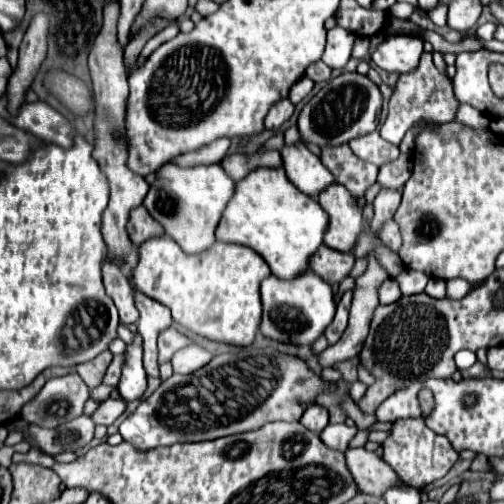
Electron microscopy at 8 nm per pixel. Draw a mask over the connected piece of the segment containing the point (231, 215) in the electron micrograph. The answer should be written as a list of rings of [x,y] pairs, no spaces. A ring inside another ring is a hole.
[[[258,169],[258,173],[250,173],[246,181],[238,181],[238,189],[230,199],[230,205],[226,205],[226,213],[222,215],[222,225],[218,225],[218,241],[238,243],[254,249],[266,259],[272,275],[290,281],[310,269],[310,257],[324,245],[326,229],[328,215],[324,213],[320,203],[314,197],[298,191],[284,175],[284,169]]]

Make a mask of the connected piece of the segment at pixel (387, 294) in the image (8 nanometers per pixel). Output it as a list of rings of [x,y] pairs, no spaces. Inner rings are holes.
[[[386,279],[386,281],[378,287],[378,297],[380,297],[380,303],[382,303],[382,305],[392,303],[394,299],[398,299],[398,295],[402,295],[402,293],[400,293],[400,287],[398,287],[398,283],[396,283],[394,279]]]

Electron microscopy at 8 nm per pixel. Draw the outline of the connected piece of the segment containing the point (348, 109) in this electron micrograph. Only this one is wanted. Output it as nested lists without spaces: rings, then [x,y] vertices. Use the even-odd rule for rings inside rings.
[[[342,73],[330,79],[300,111],[298,131],[304,143],[314,143],[318,147],[344,145],[350,139],[372,133],[378,127],[378,115],[382,107],[382,95],[378,87],[360,73]]]

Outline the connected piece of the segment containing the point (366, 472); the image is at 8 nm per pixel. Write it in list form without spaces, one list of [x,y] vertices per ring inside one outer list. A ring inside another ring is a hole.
[[[362,447],[346,451],[346,465],[358,485],[358,491],[366,495],[382,495],[390,485],[402,483],[396,473],[392,473],[390,465],[386,465],[376,453]]]

